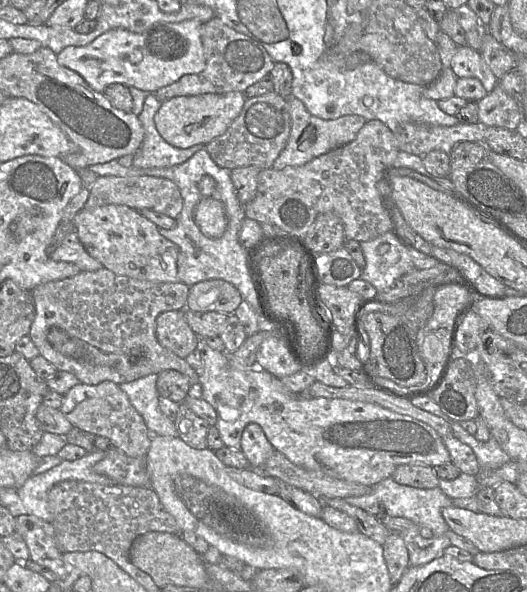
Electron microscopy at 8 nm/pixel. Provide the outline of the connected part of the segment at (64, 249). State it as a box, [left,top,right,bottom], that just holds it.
[49,230,104,271]

